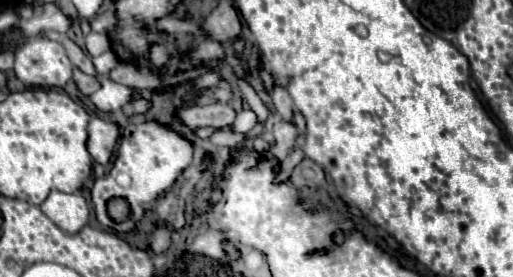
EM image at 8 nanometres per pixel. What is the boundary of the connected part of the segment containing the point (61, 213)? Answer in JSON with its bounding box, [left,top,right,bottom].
[40,192,88,234]

